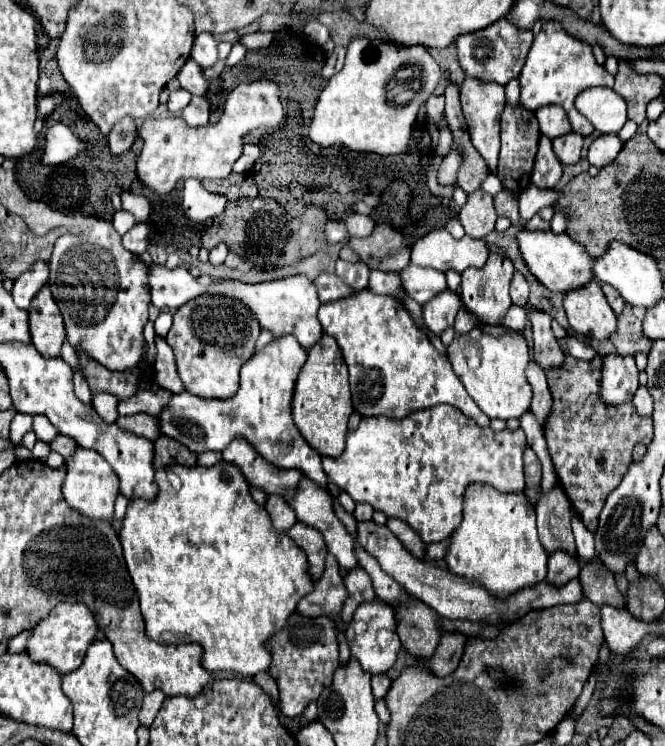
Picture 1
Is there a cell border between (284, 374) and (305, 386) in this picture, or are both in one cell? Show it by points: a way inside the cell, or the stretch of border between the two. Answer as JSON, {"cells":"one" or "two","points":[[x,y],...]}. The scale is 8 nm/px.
{"cells":"two","points":[[307,350],[308,358],[298,375],[294,389],[292,417],[302,437],[321,456]]}

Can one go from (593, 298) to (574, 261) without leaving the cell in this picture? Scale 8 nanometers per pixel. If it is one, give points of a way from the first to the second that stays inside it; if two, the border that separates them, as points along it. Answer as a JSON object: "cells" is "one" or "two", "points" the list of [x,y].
{"cells":"two","points":[[564,294],[566,294],[567,290],[579,289],[580,287],[586,285],[586,283],[589,283],[591,280],[593,280]]}

